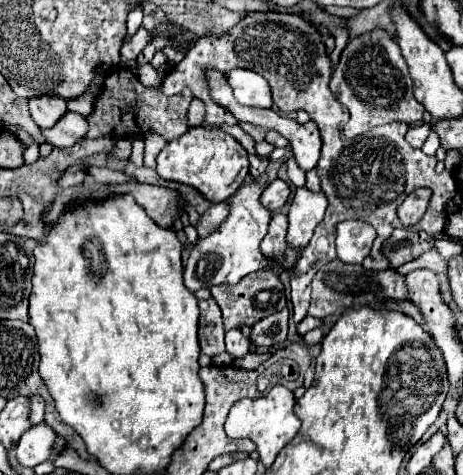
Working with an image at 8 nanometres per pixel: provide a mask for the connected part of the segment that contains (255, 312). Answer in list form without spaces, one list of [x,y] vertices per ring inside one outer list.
[[[259,269],[257,273],[251,273],[249,277],[243,277],[237,285],[217,285],[217,289],[211,289],[211,295],[215,297],[217,305],[223,313],[223,325],[225,331],[255,325],[259,319],[267,317],[269,313],[277,313],[285,307],[285,289],[277,273],[269,269]]]

